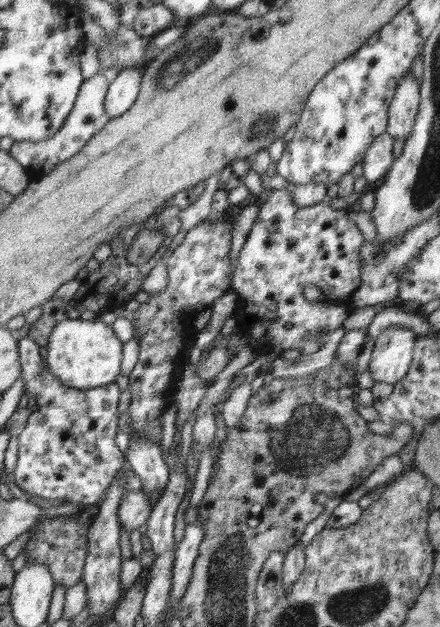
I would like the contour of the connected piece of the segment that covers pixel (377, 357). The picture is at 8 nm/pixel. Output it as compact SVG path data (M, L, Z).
M400 325L382 331L375 340L368 368L373 380L394 385L406 377L416 340L414 331Z

